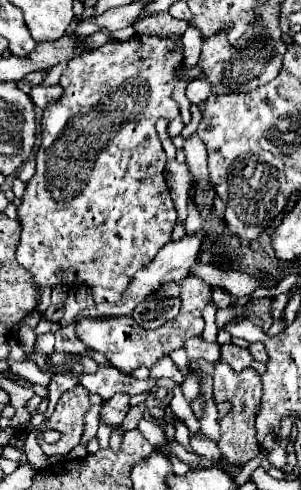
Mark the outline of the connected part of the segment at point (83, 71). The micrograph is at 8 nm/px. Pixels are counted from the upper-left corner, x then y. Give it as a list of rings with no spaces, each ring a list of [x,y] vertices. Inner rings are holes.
[[[134,35],[128,41],[108,41],[106,45],[98,47],[92,53],[84,53],[76,59],[72,59],[66,67],[66,71],[60,77],[60,85],[64,87],[64,95],[56,101],[50,103],[44,109],[42,115],[42,143],[36,155],[36,175],[28,183],[26,193],[22,197],[22,205],[18,207],[18,219],[22,225],[22,235],[16,251],[16,261],[26,267],[38,288],[53,289],[54,285],[79,285],[86,283],[92,287],[92,295],[96,303],[116,303],[120,295],[124,295],[124,287],[132,281],[132,275],[140,271],[140,267],[146,267],[156,253],[170,241],[174,223],[176,223],[176,209],[170,199],[170,189],[164,179],[164,165],[166,165],[166,153],[162,149],[158,131],[156,131],[156,121],[160,117],[172,121],[180,115],[180,107],[172,97],[174,85],[180,81],[180,69],[184,61],[184,45],[182,45],[182,35],[168,35],[168,37],[154,37],[154,35]]]

